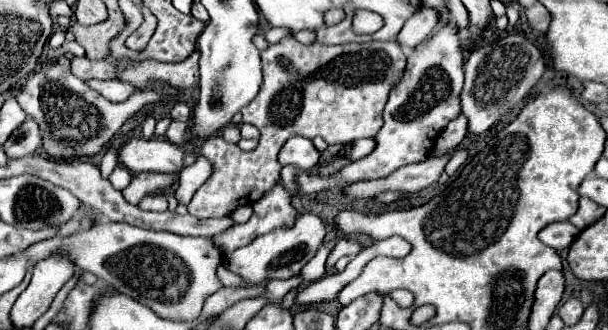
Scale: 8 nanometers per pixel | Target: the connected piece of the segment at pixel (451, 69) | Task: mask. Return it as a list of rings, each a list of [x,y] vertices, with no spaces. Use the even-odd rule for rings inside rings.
[[[447,23],[443,29],[439,29],[431,39],[415,47],[415,53],[407,59],[405,75],[397,87],[393,87],[389,101],[383,111],[383,127],[375,135],[377,147],[371,155],[353,161],[351,165],[343,167],[333,177],[311,177],[307,171],[299,171],[295,175],[299,193],[313,195],[319,191],[333,189],[337,185],[349,185],[355,181],[343,181],[343,179],[381,179],[393,173],[395,169],[419,163],[429,157],[433,149],[433,141],[439,137],[439,133],[445,129],[445,125],[455,119],[461,113],[461,89],[463,89],[463,55],[459,47],[459,33],[455,29],[455,23]]]

